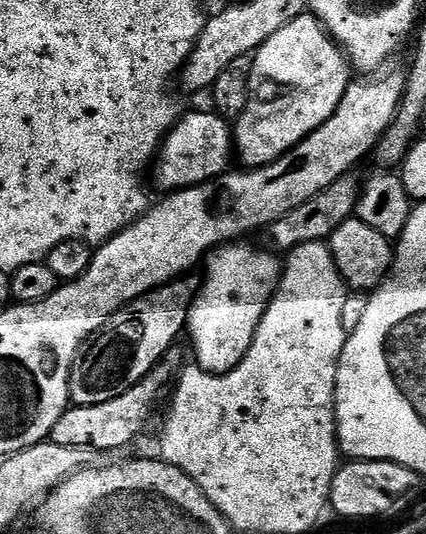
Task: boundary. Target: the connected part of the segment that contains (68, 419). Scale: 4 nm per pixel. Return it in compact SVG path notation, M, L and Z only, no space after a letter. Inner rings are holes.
M170 352L164 359L157 363L151 373L132 386L123 396L115 396L115 400L107 400L107 404L95 404L94 406L70 405L68 410L55 420L51 440L55 444L63 444L63 448L79 448L96 452L96 450L121 450L129 446L141 434L141 429L149 422L153 414L153 405L161 394L167 382L172 383L175 371L182 365L181 358L177 352ZM177 366L177 367L176 367ZM173 369L174 374L173 374Z

